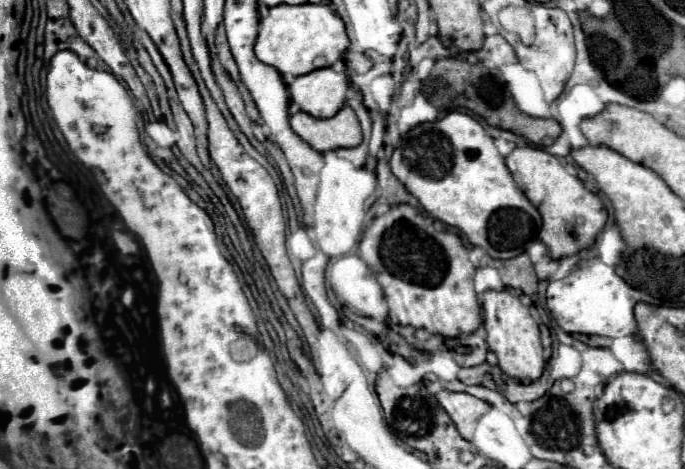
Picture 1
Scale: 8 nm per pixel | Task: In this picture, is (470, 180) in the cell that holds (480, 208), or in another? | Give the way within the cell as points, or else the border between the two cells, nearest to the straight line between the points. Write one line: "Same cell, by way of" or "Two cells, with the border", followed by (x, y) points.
Same cell, by way of (482, 199)

